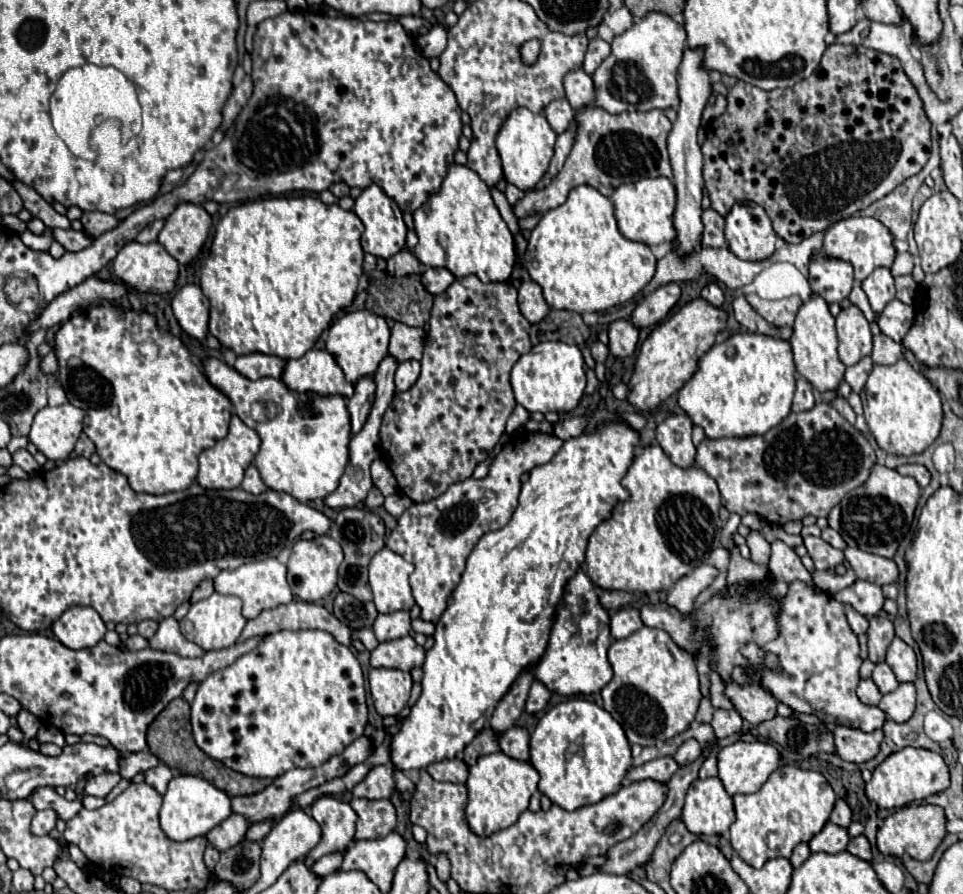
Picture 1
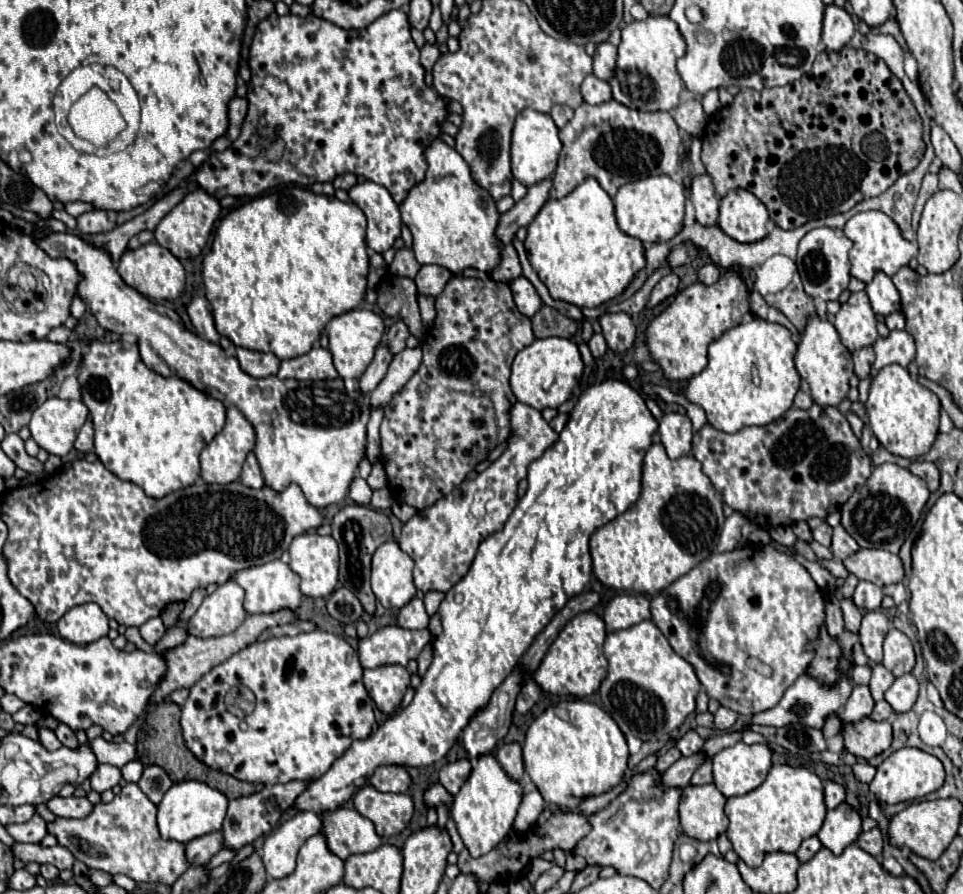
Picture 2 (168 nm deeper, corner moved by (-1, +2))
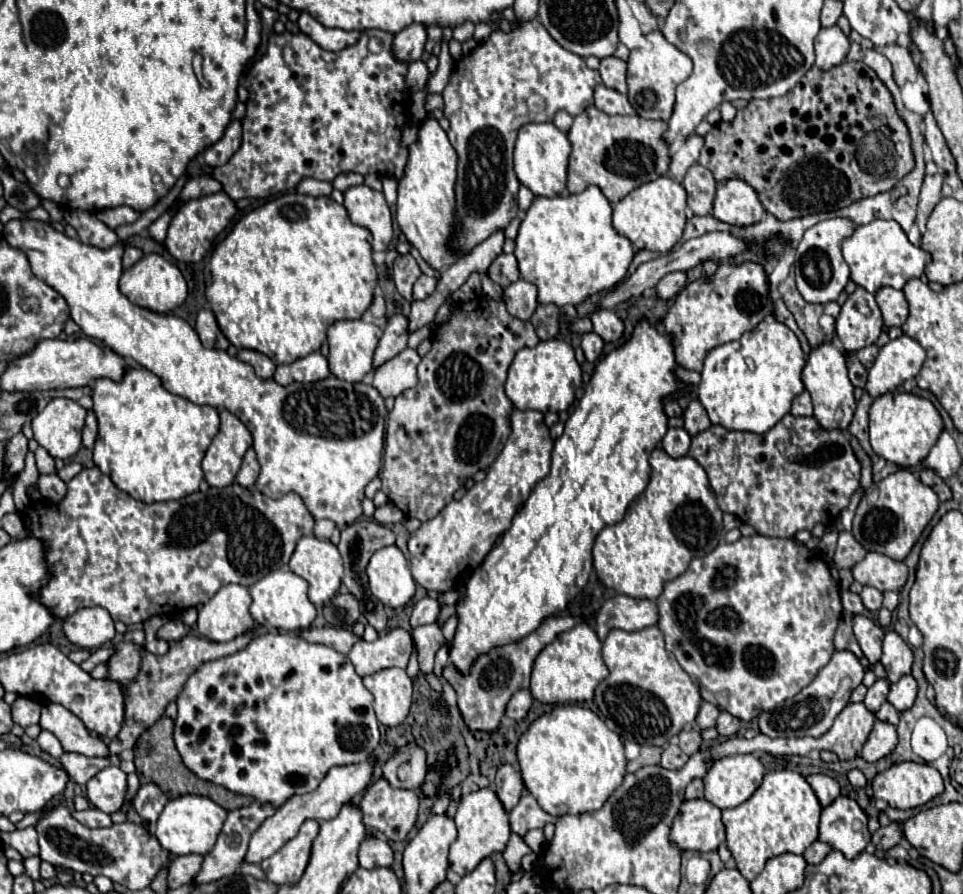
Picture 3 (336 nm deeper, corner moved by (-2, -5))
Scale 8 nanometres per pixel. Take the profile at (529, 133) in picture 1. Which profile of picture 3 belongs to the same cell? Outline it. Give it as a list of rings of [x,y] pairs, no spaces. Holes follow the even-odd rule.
[[[553,122],[545,124],[525,124],[519,130],[515,144],[515,174],[523,186],[527,186],[535,196],[559,196],[565,192],[567,184],[567,160],[571,154],[571,142],[565,132],[561,132]]]

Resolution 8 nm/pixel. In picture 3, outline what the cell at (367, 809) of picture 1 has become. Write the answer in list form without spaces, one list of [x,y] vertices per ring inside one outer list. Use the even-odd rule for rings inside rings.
[[[385,778],[375,780],[369,788],[365,798],[361,800],[361,810],[365,814],[365,824],[371,830],[379,830],[381,834],[385,834],[389,840],[403,840],[407,836],[407,832],[413,828],[415,820],[417,820],[417,810],[419,810],[419,796],[413,790],[399,790],[395,786],[391,786]]]

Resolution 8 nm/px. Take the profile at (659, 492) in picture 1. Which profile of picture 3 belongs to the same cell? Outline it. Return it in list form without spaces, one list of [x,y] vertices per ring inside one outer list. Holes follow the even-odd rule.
[[[655,448],[649,464],[653,468],[651,480],[625,518],[599,532],[593,546],[593,566],[607,588],[631,598],[655,600],[663,584],[681,576],[695,556],[709,554],[725,532],[707,474],[695,458],[671,458],[663,448]]]

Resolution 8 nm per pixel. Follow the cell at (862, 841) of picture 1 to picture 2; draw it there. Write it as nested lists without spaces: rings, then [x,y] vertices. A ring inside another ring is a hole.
[[[874,827],[874,829],[868,831],[868,833],[860,833],[856,845],[862,847],[866,853],[878,857],[878,855],[882,853],[882,833],[880,833],[880,829]]]

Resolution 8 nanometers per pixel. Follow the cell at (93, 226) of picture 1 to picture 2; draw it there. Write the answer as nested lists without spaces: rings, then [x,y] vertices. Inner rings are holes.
[[[94,209],[94,211],[78,217],[78,231],[80,233],[106,233],[114,227],[116,227],[116,223],[110,221],[110,217],[104,209]]]

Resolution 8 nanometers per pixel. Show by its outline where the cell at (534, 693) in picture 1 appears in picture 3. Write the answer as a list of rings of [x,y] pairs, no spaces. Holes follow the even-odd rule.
[[[519,690],[513,694],[513,698],[509,700],[507,704],[507,712],[505,716],[509,716],[511,720],[523,720],[531,708],[531,702],[533,702],[533,696],[529,690]]]

